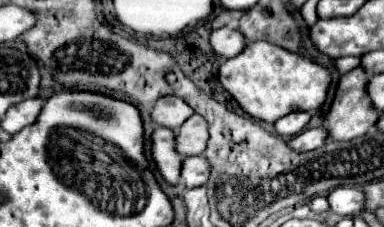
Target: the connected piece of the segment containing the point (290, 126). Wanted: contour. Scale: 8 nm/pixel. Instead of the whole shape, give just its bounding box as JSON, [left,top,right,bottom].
[274,112,310,136]

